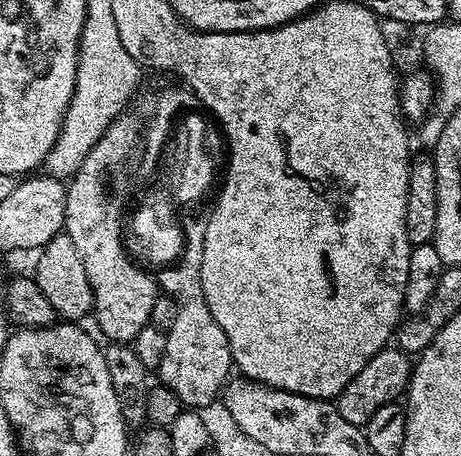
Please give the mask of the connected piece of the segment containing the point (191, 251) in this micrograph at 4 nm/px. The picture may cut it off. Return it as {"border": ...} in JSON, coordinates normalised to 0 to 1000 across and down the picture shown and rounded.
{"border":[[[427,491],[427,496],[408,496],[403,504],[403,557],[406,561],[393,564],[388,572],[384,572],[380,579],[369,581],[354,594],[356,601],[356,618],[351,610],[351,627],[356,634],[356,627],[360,634],[358,638],[364,640],[382,640],[373,636],[399,636],[399,662],[395,654],[395,669],[384,678],[382,682],[382,700],[377,702],[377,711],[369,717],[362,717],[360,730],[364,737],[364,743],[360,746],[360,763],[356,765],[356,785],[347,794],[343,805],[343,818],[347,818],[345,836],[358,846],[360,851],[369,851],[369,860],[377,860],[377,868],[386,868],[386,877],[393,886],[397,886],[401,893],[408,895],[443,895],[434,890],[451,890],[458,886],[460,879],[475,875],[479,871],[482,857],[490,844],[490,840],[497,836],[499,822],[495,818],[505,818],[508,811],[508,796],[503,789],[503,774],[499,772],[499,754],[490,746],[490,728],[482,728],[482,719],[473,719],[473,702],[464,702],[464,693],[456,684],[456,675],[447,667],[447,649],[438,640],[438,632],[434,629],[434,570],[432,561],[438,553],[438,544],[443,542],[443,498],[440,493]]]}

